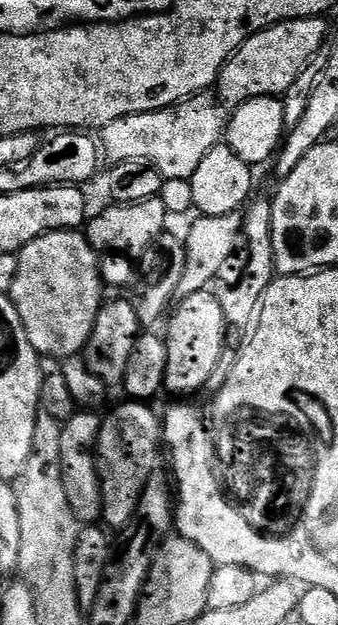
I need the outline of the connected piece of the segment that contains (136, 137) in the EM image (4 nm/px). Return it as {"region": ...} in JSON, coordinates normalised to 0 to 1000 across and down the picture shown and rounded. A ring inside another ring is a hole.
{"region":[[[630,147],[577,149],[547,162],[524,162],[482,174],[382,181],[322,194],[296,206],[296,238],[325,261],[438,254],[456,264],[479,266],[479,278],[494,288],[562,285],[580,267],[592,267],[604,248],[660,224],[672,198],[672,176]]]}

